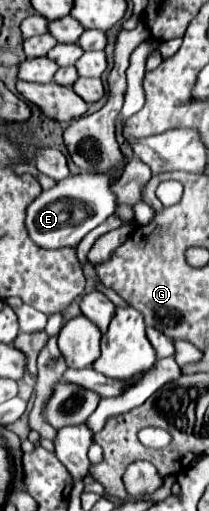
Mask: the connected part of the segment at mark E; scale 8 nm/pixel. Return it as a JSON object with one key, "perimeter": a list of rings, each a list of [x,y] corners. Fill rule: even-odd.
{"perimeter":[[[128,159],[122,161],[120,171],[116,169],[110,169],[106,173],[80,171],[78,175],[68,175],[66,179],[58,181],[52,189],[42,191],[40,197],[36,197],[26,209],[26,229],[30,239],[46,249],[66,245],[76,247],[86,233],[98,227],[118,207],[118,199],[112,193],[112,185],[118,183],[118,179],[122,177],[122,169],[126,163]]]}

